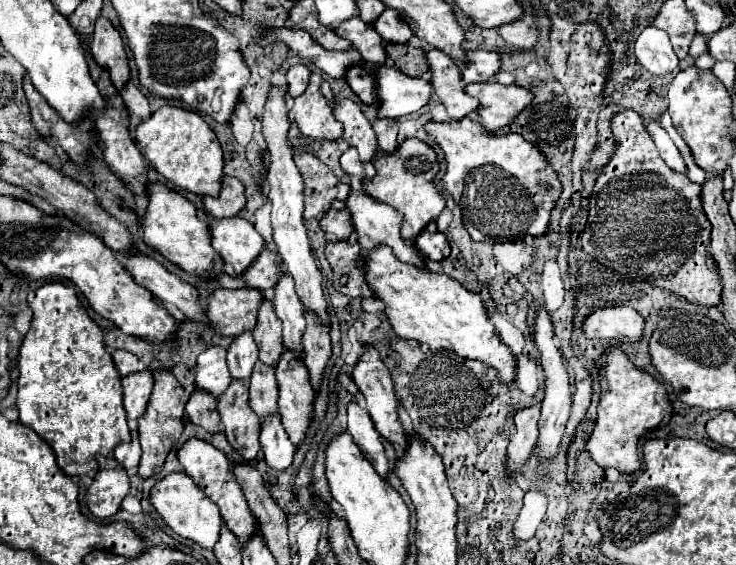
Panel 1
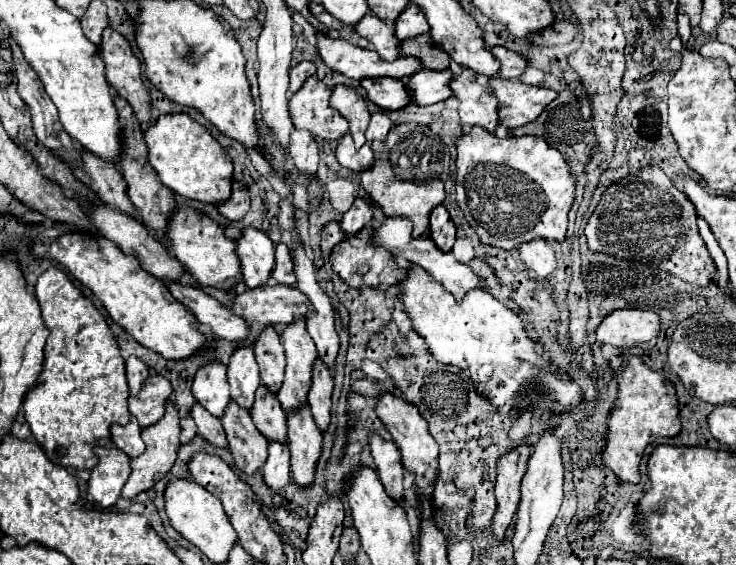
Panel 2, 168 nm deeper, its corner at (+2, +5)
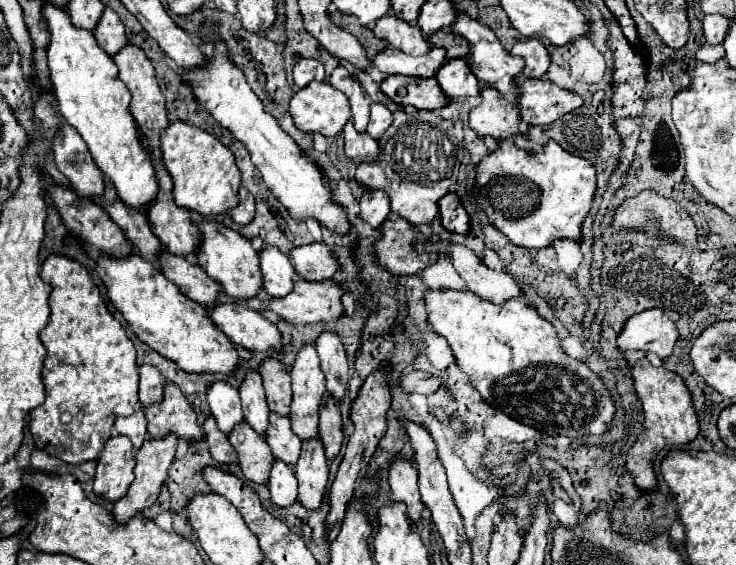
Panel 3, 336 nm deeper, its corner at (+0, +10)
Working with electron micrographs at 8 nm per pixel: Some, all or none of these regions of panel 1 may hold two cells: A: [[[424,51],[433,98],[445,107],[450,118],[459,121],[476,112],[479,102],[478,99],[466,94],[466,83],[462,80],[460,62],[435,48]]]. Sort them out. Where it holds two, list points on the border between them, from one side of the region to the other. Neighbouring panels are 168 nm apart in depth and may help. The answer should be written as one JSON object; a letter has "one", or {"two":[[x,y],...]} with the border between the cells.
{"A":"one"}

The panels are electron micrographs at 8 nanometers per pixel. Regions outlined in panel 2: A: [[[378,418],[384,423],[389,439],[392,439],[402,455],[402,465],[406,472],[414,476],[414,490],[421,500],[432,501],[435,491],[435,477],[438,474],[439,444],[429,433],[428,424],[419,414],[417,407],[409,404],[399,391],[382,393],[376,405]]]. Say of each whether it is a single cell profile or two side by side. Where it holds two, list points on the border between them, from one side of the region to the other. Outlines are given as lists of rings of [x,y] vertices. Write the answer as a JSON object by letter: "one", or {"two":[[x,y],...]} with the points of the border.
{"A":"one"}

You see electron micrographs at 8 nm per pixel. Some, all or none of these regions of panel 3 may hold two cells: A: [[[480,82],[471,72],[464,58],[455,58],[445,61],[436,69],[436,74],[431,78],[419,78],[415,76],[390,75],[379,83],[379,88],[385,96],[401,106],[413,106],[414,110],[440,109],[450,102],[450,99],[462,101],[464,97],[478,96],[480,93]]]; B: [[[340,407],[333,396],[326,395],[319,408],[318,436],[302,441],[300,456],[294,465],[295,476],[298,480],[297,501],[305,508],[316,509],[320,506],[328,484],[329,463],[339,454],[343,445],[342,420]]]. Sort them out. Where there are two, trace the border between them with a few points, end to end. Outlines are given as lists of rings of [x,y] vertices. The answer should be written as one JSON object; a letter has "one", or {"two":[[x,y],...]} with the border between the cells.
{"A":{"two":[[434,76],[438,88],[449,99]]},"B":{"two":[[318,435],[322,441],[324,456],[328,463]]}}

